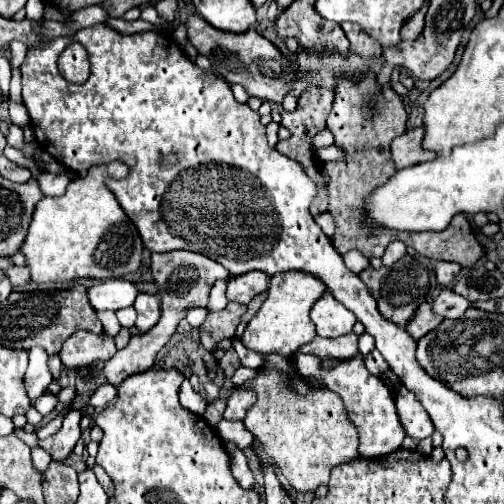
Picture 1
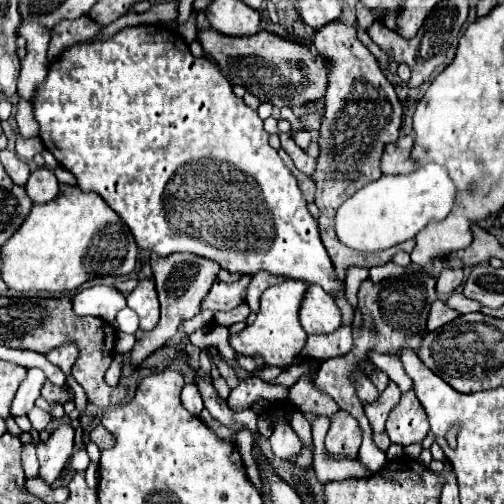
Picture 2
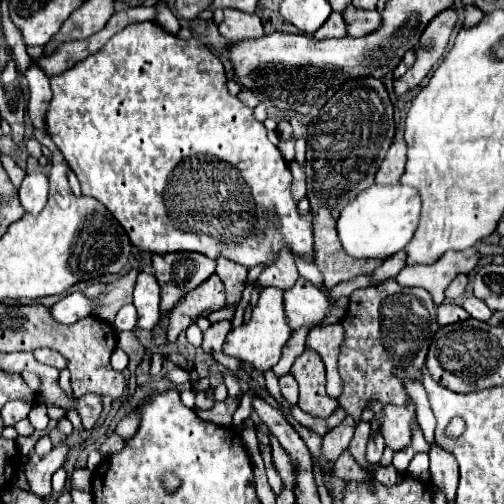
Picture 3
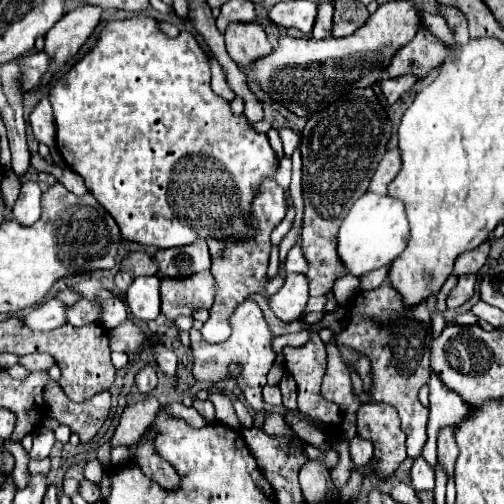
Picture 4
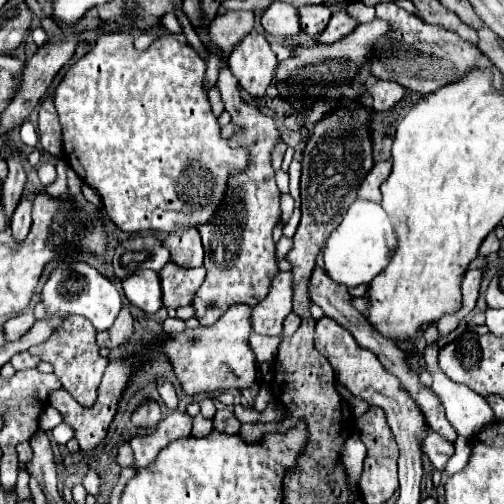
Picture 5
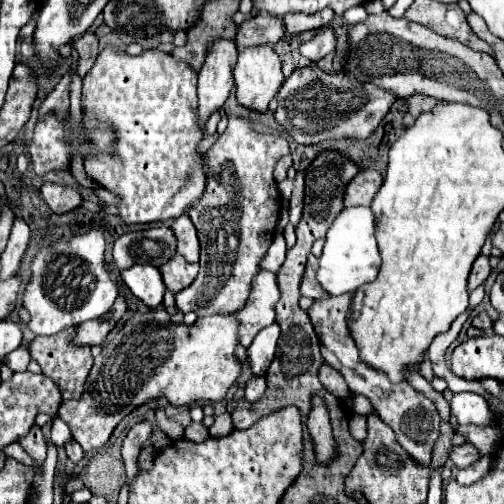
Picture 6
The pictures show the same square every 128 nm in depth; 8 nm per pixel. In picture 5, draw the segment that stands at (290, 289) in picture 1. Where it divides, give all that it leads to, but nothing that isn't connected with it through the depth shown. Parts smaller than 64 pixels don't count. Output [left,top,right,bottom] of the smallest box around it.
[158,304,256,396]

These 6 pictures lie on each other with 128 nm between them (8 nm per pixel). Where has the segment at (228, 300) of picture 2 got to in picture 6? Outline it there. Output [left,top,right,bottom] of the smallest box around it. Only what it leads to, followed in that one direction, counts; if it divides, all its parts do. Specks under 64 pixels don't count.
[122,254,198,486]

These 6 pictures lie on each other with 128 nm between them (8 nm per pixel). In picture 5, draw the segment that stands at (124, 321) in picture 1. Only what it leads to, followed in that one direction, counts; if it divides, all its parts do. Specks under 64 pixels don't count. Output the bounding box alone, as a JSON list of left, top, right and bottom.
[40,260,122,330]

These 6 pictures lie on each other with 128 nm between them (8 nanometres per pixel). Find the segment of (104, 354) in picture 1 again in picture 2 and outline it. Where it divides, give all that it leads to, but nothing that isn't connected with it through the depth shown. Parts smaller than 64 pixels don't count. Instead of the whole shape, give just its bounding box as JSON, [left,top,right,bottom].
[44,344,78,374]

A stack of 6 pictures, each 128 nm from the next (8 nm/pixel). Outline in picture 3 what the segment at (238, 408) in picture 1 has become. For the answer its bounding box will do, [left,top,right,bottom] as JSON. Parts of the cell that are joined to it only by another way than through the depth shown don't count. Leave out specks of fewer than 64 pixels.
[196,374,298,428]

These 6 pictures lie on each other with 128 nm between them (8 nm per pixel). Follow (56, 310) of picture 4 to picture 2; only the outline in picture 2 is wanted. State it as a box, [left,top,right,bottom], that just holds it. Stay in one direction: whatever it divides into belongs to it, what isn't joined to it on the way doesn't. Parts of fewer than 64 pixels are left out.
[72,286,124,322]

